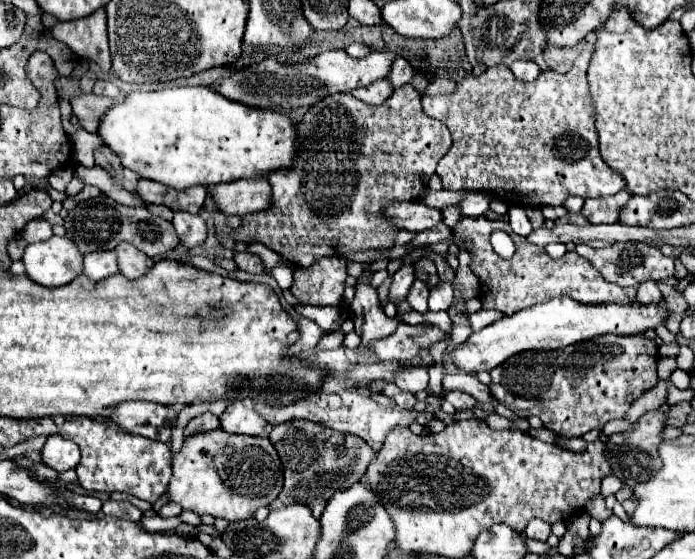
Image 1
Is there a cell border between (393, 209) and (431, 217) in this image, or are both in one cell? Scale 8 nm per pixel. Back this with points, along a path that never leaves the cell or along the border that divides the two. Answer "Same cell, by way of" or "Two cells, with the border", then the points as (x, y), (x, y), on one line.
Same cell, by way of (420, 210)

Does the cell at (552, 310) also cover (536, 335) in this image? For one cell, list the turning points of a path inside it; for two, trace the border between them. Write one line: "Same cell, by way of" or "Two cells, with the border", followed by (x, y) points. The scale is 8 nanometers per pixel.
Same cell, by way of (550, 324)

